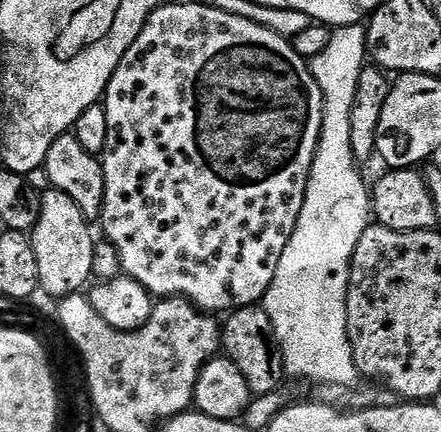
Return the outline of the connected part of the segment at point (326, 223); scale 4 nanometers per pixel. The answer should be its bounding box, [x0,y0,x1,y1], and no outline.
[261,23,373,388]

